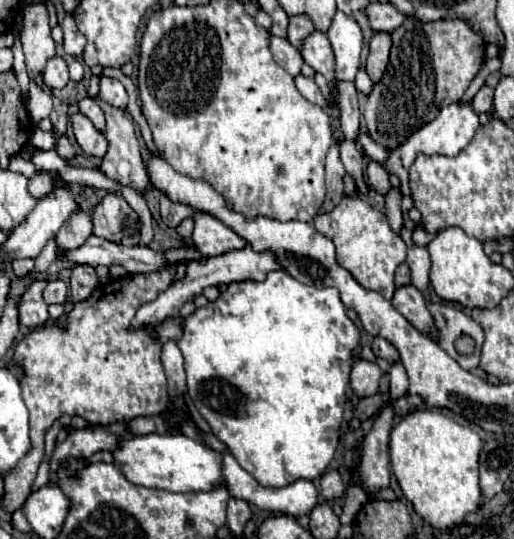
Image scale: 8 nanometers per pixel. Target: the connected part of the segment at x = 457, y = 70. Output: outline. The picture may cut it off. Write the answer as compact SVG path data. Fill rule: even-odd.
M408 16L392 32L388 68L364 106L370 138L384 148L396 148L412 132L434 120L442 106L460 100L484 64L484 40L464 20L420 22Z

